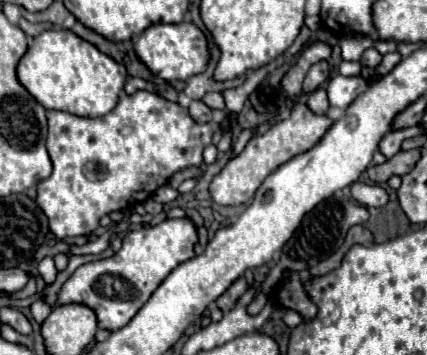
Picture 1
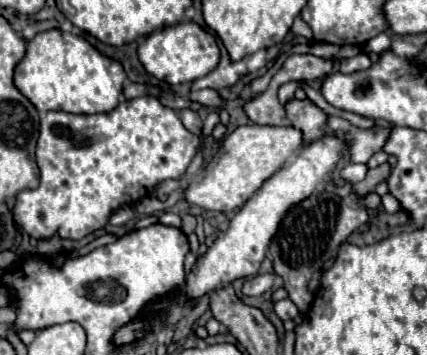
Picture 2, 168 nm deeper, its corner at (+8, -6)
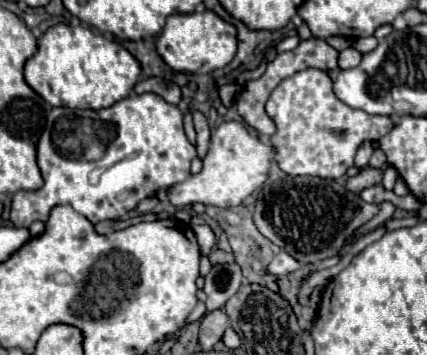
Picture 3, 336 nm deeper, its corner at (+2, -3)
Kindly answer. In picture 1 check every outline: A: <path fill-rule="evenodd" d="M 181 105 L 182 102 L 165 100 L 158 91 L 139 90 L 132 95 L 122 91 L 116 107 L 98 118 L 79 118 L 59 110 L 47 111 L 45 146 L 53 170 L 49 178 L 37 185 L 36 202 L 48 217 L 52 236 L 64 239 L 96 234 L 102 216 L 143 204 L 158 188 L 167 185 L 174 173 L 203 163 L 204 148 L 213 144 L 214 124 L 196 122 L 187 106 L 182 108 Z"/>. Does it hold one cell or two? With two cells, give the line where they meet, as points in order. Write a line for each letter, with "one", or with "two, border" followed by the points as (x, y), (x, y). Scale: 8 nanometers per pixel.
A: one

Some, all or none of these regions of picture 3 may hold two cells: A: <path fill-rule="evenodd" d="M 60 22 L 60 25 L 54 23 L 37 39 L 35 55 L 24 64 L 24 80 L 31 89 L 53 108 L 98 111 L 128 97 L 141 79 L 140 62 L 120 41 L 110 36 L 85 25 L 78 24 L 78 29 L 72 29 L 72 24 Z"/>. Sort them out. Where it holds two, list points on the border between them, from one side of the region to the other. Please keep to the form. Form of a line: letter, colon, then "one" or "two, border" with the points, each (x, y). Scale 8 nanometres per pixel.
A: one

